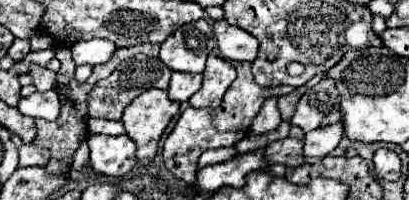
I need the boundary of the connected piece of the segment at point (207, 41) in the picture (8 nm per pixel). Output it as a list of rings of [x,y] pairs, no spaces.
[[[200,18],[198,22],[188,22],[170,34],[160,48],[160,60],[176,72],[202,72],[208,54],[212,52],[216,38],[212,26]]]

